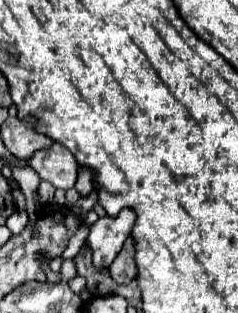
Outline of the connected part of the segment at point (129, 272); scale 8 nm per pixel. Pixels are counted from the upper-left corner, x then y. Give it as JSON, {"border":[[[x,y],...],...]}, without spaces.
{"border":[[[127,239],[125,245],[123,245],[123,249],[119,251],[119,255],[115,257],[115,261],[113,261],[111,267],[109,267],[109,275],[111,275],[111,279],[113,279],[115,283],[123,285],[123,283],[129,283],[131,279],[135,279],[137,269],[135,269],[135,259],[133,259],[133,255],[135,255],[133,241]]]}

